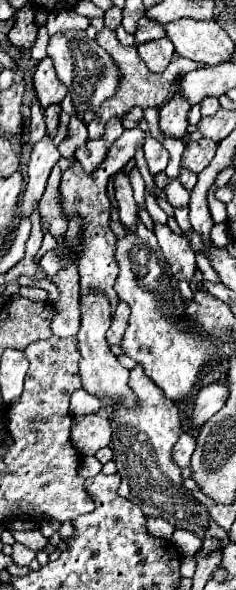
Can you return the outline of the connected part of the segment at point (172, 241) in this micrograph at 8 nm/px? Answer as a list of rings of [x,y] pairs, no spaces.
[[[154,223],[154,233],[158,237],[158,245],[168,261],[168,267],[172,275],[178,281],[190,281],[194,277],[196,261],[194,261],[194,251],[190,249],[188,241],[180,235],[174,235],[168,225]]]

